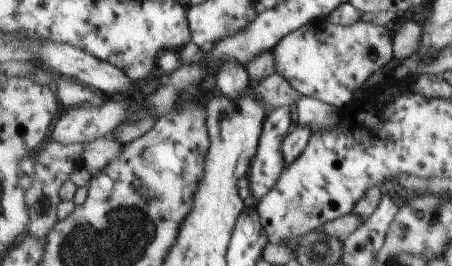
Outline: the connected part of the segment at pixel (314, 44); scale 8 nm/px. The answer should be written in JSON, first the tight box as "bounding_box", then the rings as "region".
{"bounding_box":[273,19,395,108],"region":[[[316,19],[302,28],[287,34],[273,50],[280,73],[298,92],[307,97],[314,97],[332,106],[343,108],[354,102],[354,92],[362,89],[364,82],[384,68],[395,58],[394,28],[360,20],[353,25],[341,25],[330,19]]]}

